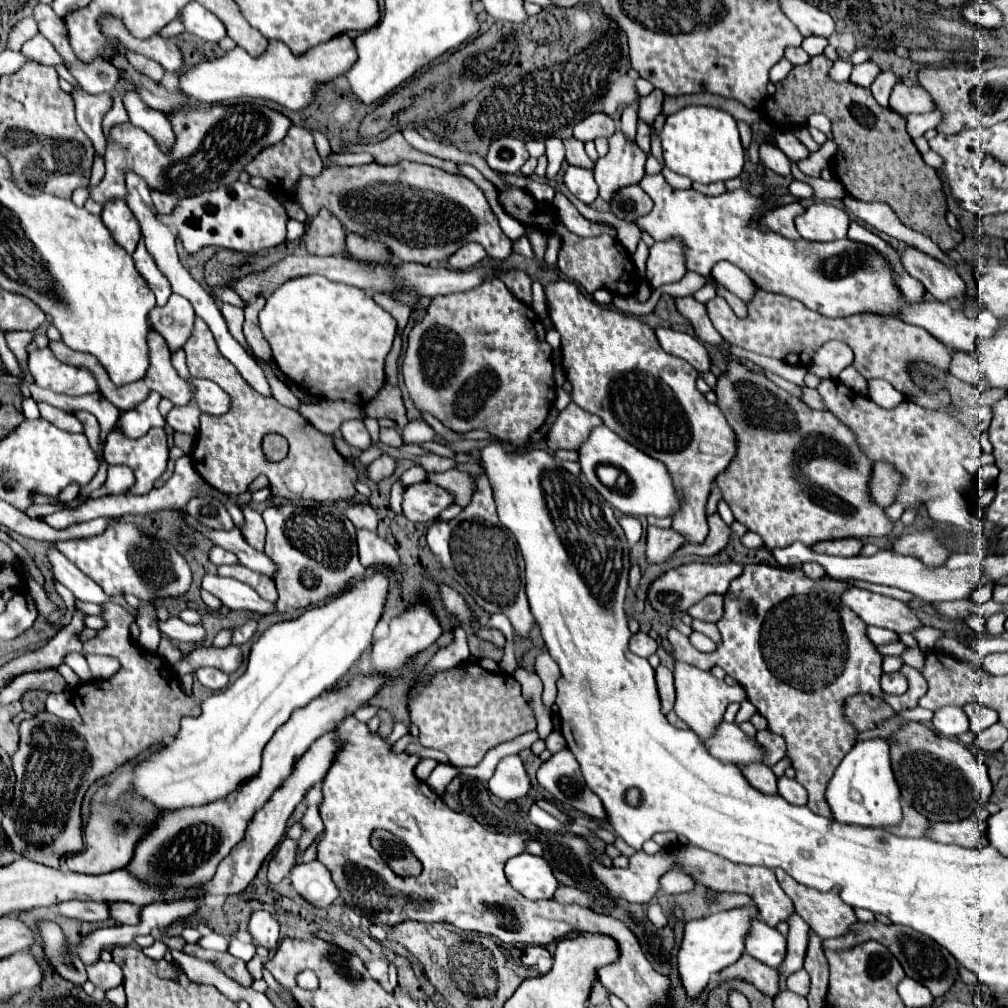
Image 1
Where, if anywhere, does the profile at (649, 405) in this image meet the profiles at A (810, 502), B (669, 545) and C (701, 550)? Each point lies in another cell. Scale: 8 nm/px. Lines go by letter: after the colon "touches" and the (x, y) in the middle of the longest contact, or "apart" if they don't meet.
A: touches (736, 440)
B: touches (679, 534)
C: touches (706, 535)

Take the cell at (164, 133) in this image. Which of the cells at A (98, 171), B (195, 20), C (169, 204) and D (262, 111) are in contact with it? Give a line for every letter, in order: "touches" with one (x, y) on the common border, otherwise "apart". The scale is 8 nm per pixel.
A: apart
B: apart
C: apart
D: touches (153, 136)

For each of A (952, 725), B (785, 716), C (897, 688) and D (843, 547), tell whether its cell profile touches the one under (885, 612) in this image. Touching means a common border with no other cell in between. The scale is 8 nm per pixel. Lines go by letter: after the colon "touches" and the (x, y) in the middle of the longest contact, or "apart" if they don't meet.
A: apart
B: touches (853, 611)
C: apart
D: apart

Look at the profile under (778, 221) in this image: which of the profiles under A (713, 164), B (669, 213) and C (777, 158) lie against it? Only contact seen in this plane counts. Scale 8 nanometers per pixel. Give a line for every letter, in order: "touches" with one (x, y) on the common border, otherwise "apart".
A: apart
B: touches (778, 233)
C: apart

